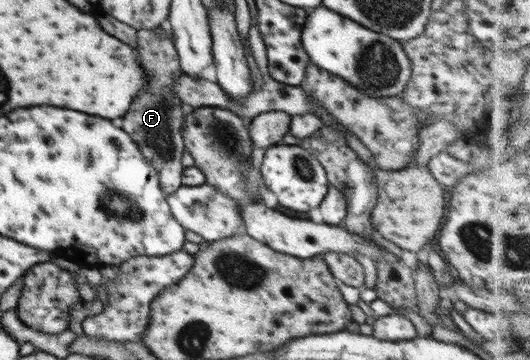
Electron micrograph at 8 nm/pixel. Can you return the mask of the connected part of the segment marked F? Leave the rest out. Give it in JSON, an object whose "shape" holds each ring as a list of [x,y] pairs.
{"shape":[[[168,22],[158,26],[166,30],[166,36],[160,37],[156,28],[138,29],[136,51],[142,67],[148,77],[148,88],[132,100],[128,114],[122,118],[122,130],[140,146],[140,152],[148,162],[155,166],[159,176],[162,192],[167,195],[178,190],[182,184],[182,173],[185,167],[180,159],[186,151],[182,136],[182,127],[185,115],[193,111],[193,107],[185,105],[183,100],[173,91],[176,78],[183,74],[178,64],[178,54],[175,47],[175,38]]]}

